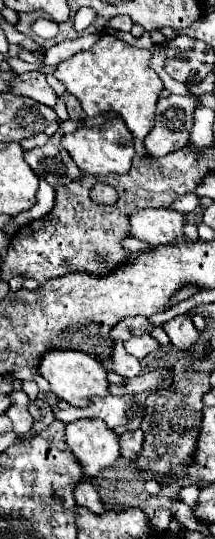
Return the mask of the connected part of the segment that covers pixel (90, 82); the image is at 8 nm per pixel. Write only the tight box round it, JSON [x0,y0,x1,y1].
[53,35,163,139]

